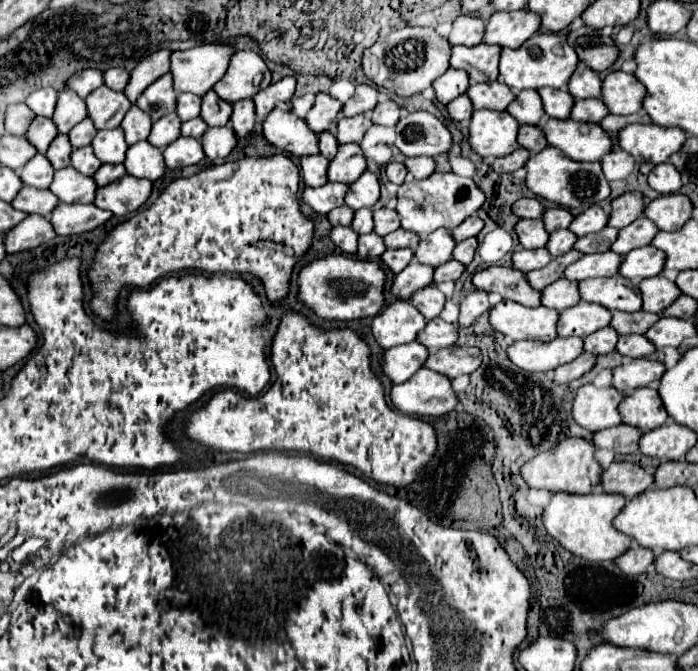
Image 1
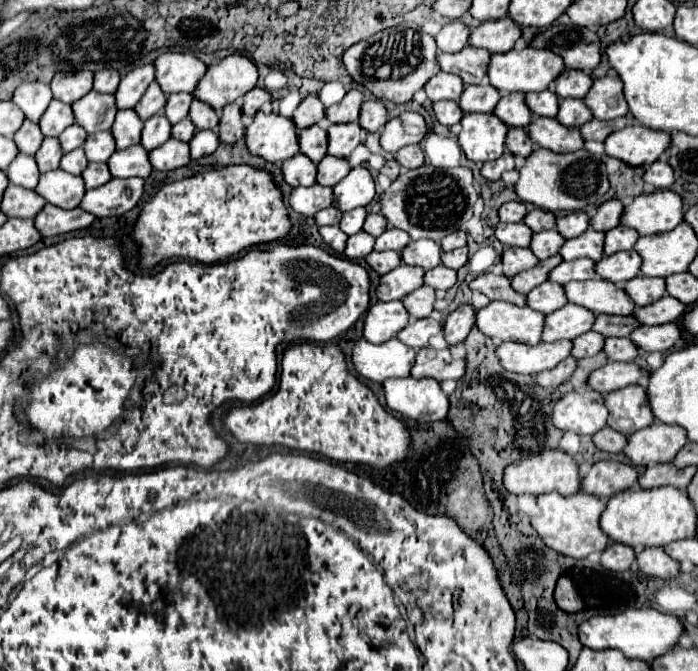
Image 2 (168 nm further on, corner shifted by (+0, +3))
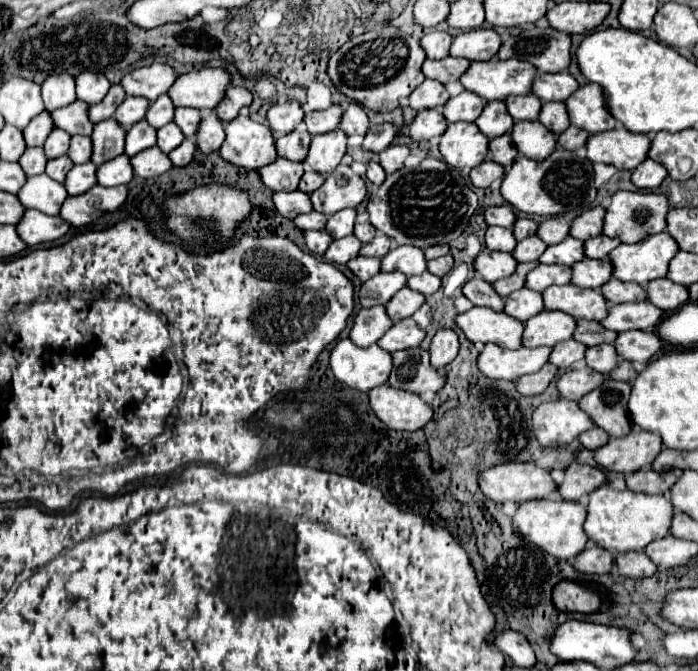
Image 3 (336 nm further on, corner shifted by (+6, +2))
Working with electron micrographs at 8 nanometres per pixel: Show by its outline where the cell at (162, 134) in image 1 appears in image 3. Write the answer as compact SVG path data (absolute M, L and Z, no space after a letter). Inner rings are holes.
M146 120L136 122L126 134L126 154L136 156L138 152L156 144L156 128L150 126Z

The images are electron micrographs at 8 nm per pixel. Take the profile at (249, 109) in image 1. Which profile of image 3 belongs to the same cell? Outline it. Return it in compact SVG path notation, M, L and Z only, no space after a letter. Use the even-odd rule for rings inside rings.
M202 110L202 122L196 134L196 142L198 142L198 150L206 154L216 152L222 146L224 126L218 114L214 114L214 110Z

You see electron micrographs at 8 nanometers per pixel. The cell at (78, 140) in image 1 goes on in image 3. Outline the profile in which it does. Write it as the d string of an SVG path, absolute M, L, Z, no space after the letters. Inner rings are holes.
M52 130L48 140L44 142L44 150L46 150L46 156L48 158L58 158L58 156L64 156L68 152L68 146L70 146L70 134L66 134L66 130Z

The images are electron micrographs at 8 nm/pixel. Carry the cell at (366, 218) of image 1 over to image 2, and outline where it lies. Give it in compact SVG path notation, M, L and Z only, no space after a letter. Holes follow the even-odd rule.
M364 207L352 209L352 211L348 211L348 213L342 215L340 229L342 229L346 235L360 233L360 231L362 231L362 225L364 225L364 219L366 219L366 209L364 209Z

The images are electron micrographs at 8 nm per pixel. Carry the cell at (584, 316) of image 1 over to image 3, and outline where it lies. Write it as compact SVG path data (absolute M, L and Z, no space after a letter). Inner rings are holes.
M544 310L526 322L522 344L526 348L534 346L532 342L536 342L536 346L556 346L562 340L570 340L574 330L576 330L576 320L570 318L570 314ZM538 342L548 342L548 344L538 344Z

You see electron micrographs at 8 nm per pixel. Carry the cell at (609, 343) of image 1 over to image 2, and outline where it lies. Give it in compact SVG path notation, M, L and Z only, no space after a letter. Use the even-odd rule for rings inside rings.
M588 331L588 333L584 333L572 341L572 353L570 355L574 359L584 359L584 357L596 355L598 351L602 351L602 347L604 347L604 337L600 333Z

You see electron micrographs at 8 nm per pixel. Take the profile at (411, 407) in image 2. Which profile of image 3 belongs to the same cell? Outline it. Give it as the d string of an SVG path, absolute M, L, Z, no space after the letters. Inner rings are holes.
M390 384L376 386L368 392L370 406L376 416L394 430L418 430L432 420L432 406L424 402L418 394L408 390L398 390Z

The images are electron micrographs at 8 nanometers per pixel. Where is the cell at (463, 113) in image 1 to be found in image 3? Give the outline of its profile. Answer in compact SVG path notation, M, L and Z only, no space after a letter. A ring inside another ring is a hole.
M428 108L428 110L418 112L414 122L410 122L412 140L430 140L434 136L444 134L444 130L446 130L446 118L436 108Z

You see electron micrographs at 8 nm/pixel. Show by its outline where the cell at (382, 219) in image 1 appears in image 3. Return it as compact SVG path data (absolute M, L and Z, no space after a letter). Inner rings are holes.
M366 222L366 224L356 224L356 226L354 226L354 236L358 236L362 244L366 244L366 242L370 242L370 240L376 236L376 228L374 228L370 222Z

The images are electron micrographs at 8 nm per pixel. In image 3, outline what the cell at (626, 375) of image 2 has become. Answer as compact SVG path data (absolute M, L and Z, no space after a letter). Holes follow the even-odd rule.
M585 361L574 363L571 368L560 376L558 390L562 398L568 400L582 400L588 392L602 386L606 382L606 376L589 368Z

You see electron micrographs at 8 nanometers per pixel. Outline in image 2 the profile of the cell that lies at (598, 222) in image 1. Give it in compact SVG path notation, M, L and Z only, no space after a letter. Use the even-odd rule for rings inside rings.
M572 211L564 217L556 219L556 229L564 239L574 239L582 235L590 227L590 219L584 211Z

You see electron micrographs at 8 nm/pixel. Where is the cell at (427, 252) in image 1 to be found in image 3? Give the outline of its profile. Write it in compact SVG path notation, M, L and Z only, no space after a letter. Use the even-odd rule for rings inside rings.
M396 246L382 258L382 272L392 272L400 270L406 276L422 274L426 270L426 258L424 250L416 246Z

